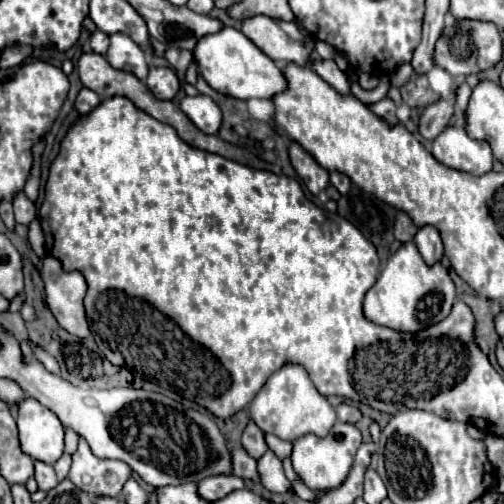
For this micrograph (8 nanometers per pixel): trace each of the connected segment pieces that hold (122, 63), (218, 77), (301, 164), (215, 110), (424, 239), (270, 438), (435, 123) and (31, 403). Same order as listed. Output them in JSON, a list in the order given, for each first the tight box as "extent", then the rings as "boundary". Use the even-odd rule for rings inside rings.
[{"extent":[107,34,149,80],"boundary":[[[127,34],[111,36],[107,62],[111,62],[111,66],[115,66],[117,70],[135,74],[139,80],[145,80],[149,72],[149,66],[145,62],[145,52],[131,38],[127,38]]]},{"extent":[193,28,287,98],"boundary":[[[221,28],[219,32],[203,36],[193,48],[193,60],[205,78],[205,82],[227,96],[247,98],[271,98],[287,88],[287,80],[271,58],[267,58],[243,32],[235,28]]]},{"extent":[289,142,329,196],"boundary":[[[297,142],[291,144],[289,158],[291,158],[291,164],[297,170],[299,178],[305,182],[307,190],[313,196],[317,196],[321,190],[325,190],[329,186],[329,172],[323,166],[319,166],[317,160],[309,152],[305,152]]]},{"extent":[181,96,221,134],"boundary":[[[185,96],[181,102],[181,110],[203,134],[217,134],[221,126],[221,110],[209,96]]]},{"extent":[415,226,443,266],"boundary":[[[433,226],[419,228],[419,232],[415,236],[415,244],[417,244],[423,260],[427,262],[427,266],[433,266],[433,264],[441,262],[441,258],[443,258],[443,244],[441,244],[439,232]]]},{"extent":[265,434,291,458],"boundary":[[[265,434],[265,442],[269,446],[269,450],[273,450],[277,454],[277,458],[287,458],[291,456],[291,442],[285,442],[281,438],[277,438],[275,434]]]},{"extent":[419,94,455,142],"boundary":[[[451,94],[449,98],[441,98],[439,102],[427,106],[423,110],[421,120],[419,120],[419,134],[427,142],[433,142],[443,132],[443,128],[447,126],[449,118],[453,114],[453,104],[455,104],[455,96]]]},{"extent":[19,398,63,464],"boundary":[[[33,398],[19,404],[19,444],[33,460],[55,464],[63,454],[63,424],[59,418]]]}]

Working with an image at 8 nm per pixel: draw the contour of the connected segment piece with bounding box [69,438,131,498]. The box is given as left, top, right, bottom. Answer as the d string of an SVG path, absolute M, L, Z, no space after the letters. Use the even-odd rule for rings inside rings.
M83 438L79 440L79 448L73 454L73 466L69 470L69 480L83 492L93 498L111 496L117 498L121 494L123 484L131 478L131 468L119 460L101 460L91 454L91 448Z

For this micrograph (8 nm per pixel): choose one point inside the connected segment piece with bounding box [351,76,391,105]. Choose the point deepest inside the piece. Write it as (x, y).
(367, 97)

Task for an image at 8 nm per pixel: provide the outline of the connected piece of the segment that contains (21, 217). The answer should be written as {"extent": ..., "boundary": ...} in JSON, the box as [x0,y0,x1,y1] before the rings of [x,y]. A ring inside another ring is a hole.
{"extent":[13,192,35,224],"boundary":[[[17,192],[13,196],[13,210],[15,210],[15,222],[19,224],[29,224],[35,220],[35,206],[33,202],[25,196],[25,192]]]}

